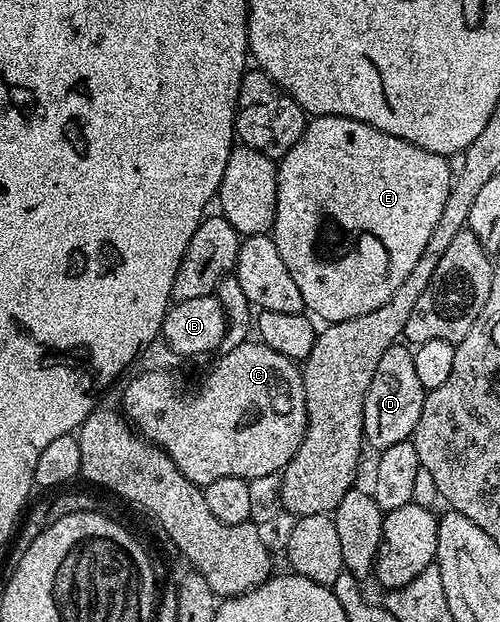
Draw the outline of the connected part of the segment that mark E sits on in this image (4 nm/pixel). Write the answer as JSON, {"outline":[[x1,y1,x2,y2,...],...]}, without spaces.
{"outline":[[314,116,309,119,296,144,288,148,288,152,277,163,278,187,276,188,276,212,274,213,274,229,272,237,276,244,276,252,280,252,280,260,288,272,292,272,292,280,296,280,296,288,300,288,300,296,304,300,306,310,311,315,319,314,323,323,348,320,352,316,371,314,380,304,408,280,412,268,416,268,416,260,424,253,424,244,428,244,428,236,432,236,432,228,436,228,436,220,440,220,440,212,444,212,444,200,448,200,448,192,452,185,452,170,445,157,436,152,428,152,408,140,400,140,388,132,380,132,380,128,372,128,360,120,341,118,340,116]]}

